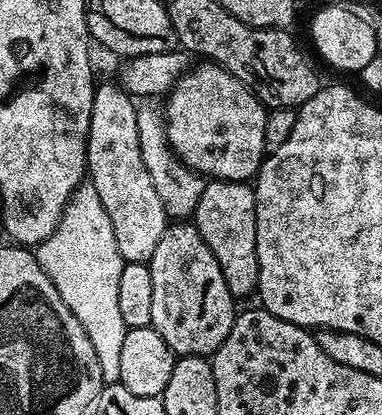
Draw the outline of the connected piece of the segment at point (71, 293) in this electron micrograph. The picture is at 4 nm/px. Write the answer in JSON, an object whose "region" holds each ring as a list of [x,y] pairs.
{"region":[[[82,182],[73,191],[55,230],[43,243],[36,245],[35,255],[43,274],[55,282],[59,298],[67,302],[67,310],[71,310],[71,314],[79,318],[79,326],[87,330],[87,338],[91,338],[91,347],[99,358],[102,381],[118,383],[123,338],[127,331],[119,311],[119,277],[126,262],[119,254],[111,218],[107,218],[107,210],[103,210],[103,202],[99,202],[93,184]]]}

